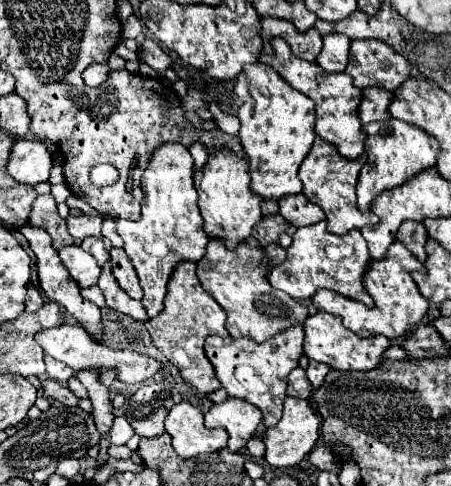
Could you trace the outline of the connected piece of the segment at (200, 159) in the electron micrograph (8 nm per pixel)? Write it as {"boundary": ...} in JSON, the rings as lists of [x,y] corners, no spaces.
{"boundary":[[[200,141],[192,143],[192,145],[188,147],[188,151],[190,151],[192,157],[194,157],[194,171],[198,171],[198,167],[202,167],[202,165],[206,163],[206,159],[208,159],[208,151],[206,151],[206,147],[204,147]]]}

